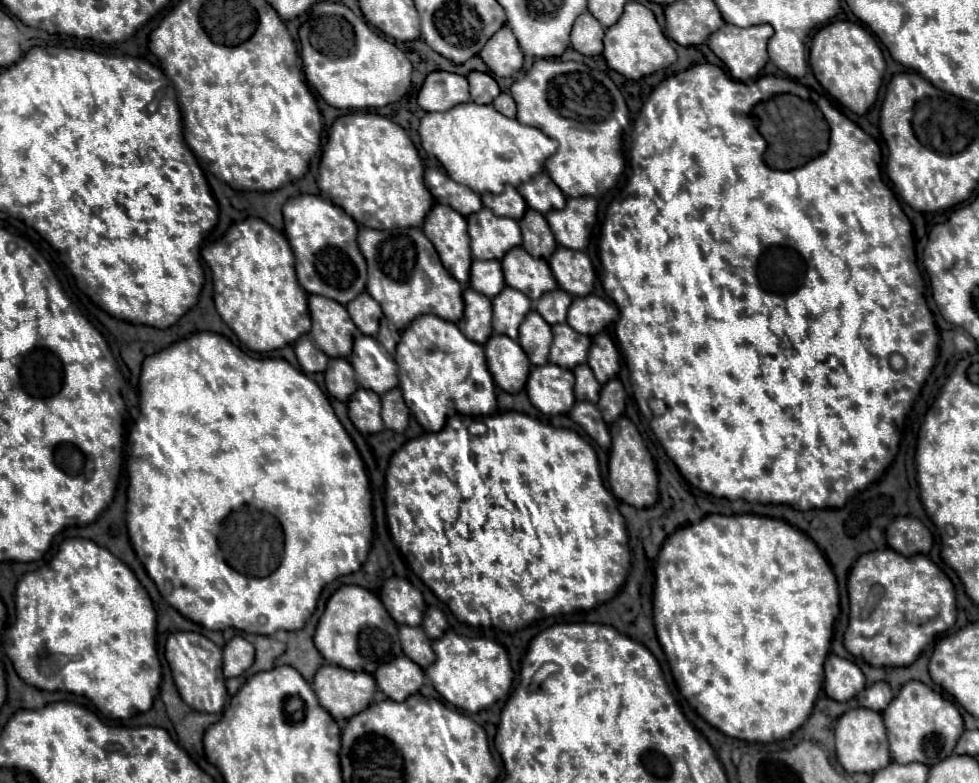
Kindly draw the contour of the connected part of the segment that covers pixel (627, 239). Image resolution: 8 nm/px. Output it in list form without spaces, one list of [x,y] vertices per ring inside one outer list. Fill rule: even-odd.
[[[703,62],[665,78],[657,90],[649,94],[631,132],[631,178],[623,194],[609,204],[601,226],[599,256],[603,264],[603,288],[619,308],[615,334],[631,370],[634,399],[641,413],[647,419],[653,419],[651,428],[657,440],[669,458],[679,466],[689,484],[707,494],[729,500],[743,498],[747,502],[791,504],[797,510],[841,508],[855,492],[881,479],[892,465],[905,416],[937,360],[940,335],[922,291],[924,278],[917,268],[912,224],[891,188],[881,178],[881,150],[869,134],[865,134],[823,96],[821,112],[831,128],[829,150],[807,162],[803,168],[795,168],[791,172],[767,168],[763,160],[767,144],[757,132],[757,124],[753,124],[751,110],[759,100],[767,100],[781,92],[797,94],[801,98],[810,98],[811,94],[810,88],[791,78],[764,75],[749,85],[731,78],[719,66]],[[895,352],[901,352],[907,362],[901,372],[895,372],[889,366],[889,356]],[[651,398],[659,398],[667,406],[667,410],[655,418],[648,405]]]

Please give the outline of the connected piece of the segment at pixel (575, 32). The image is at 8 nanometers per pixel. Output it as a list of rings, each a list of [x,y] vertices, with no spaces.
[[[583,12],[575,20],[575,24],[571,28],[571,46],[585,56],[601,54],[601,50],[603,50],[603,26],[589,12]]]

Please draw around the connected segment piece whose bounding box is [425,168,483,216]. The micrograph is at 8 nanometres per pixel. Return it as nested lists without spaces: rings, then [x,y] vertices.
[[[427,168],[425,170],[425,184],[429,192],[433,194],[435,202],[441,202],[445,206],[451,206],[463,216],[469,216],[483,208],[481,196],[473,190],[469,190],[465,184],[455,182],[439,168]]]

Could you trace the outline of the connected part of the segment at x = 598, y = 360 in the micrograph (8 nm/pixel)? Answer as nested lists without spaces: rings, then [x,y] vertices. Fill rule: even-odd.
[[[605,332],[593,336],[593,346],[589,350],[587,364],[591,366],[599,384],[605,384],[607,380],[617,376],[617,372],[619,372],[619,352],[617,352],[613,340]]]

